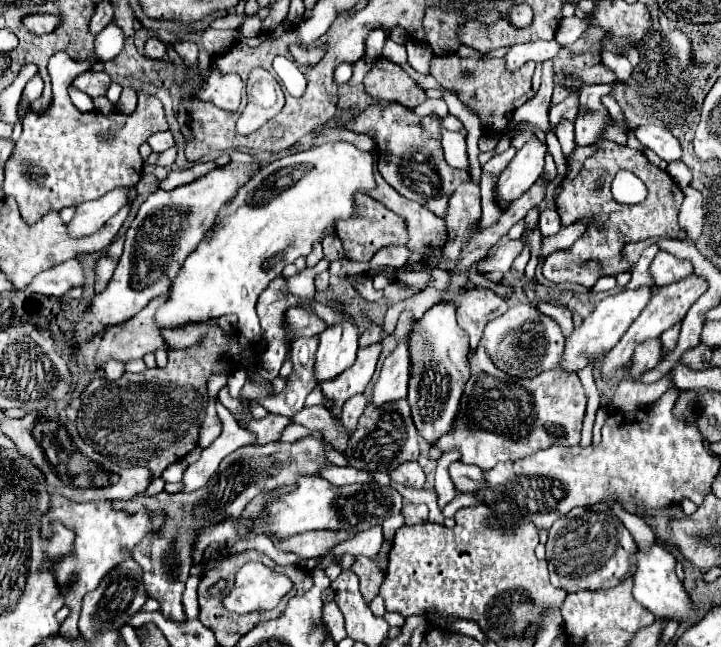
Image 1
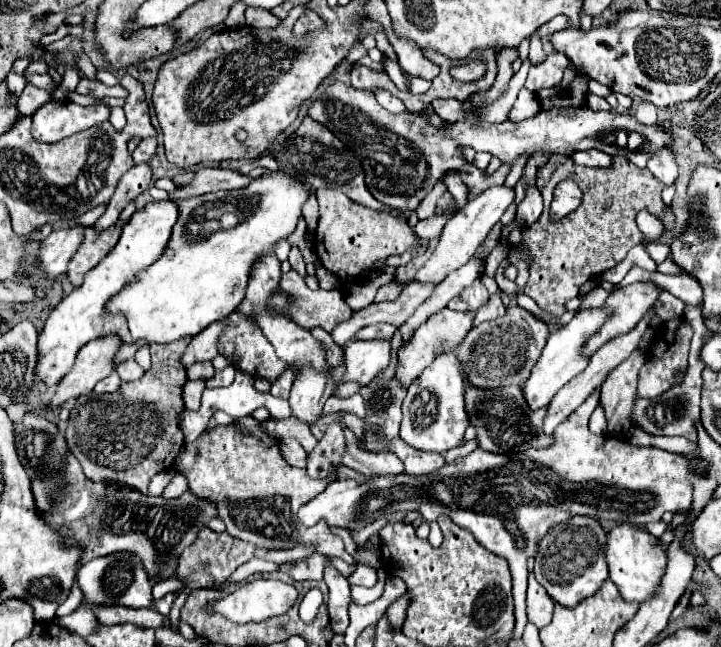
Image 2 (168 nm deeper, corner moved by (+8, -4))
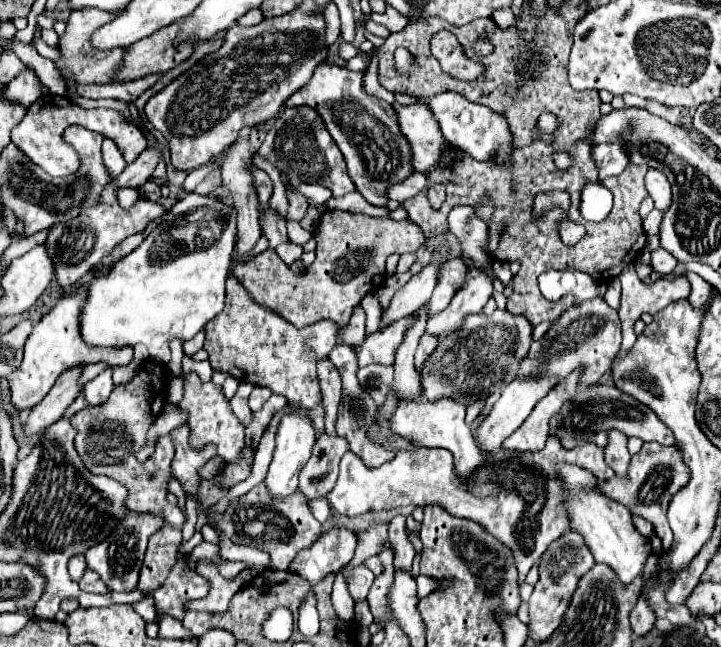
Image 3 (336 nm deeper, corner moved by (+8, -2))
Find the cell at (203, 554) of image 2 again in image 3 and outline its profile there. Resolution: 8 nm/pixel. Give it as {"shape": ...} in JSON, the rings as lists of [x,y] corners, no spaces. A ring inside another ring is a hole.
{"shape":[[[158,363],[152,365],[152,373],[142,369],[140,373],[136,373],[136,377],[130,383],[114,387],[114,391],[110,393],[106,403],[98,405],[98,407],[86,405],[82,411],[78,411],[72,417],[72,423],[78,429],[76,451],[90,473],[106,475],[106,477],[118,481],[120,485],[124,485],[130,493],[130,497],[126,497],[126,503],[130,509],[162,511],[166,515],[168,523],[182,529],[186,517],[182,515],[182,511],[176,505],[168,503],[168,499],[166,499],[168,483],[170,483],[170,479],[174,479],[174,473],[170,467],[170,461],[174,457],[174,447],[170,445],[170,435],[164,435],[158,439],[156,451],[150,459],[146,459],[144,463],[134,461],[134,453],[144,445],[146,431],[154,423],[154,419],[158,417],[158,413],[162,411],[164,401],[166,401],[164,399],[166,389],[164,389],[162,375],[164,375],[164,367],[162,365],[158,367]]]}

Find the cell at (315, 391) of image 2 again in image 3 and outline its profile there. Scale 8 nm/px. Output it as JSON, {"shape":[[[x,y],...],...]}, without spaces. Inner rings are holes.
{"shape":[[[300,407],[300,409],[292,411],[290,415],[286,415],[278,427],[274,457],[268,467],[268,475],[264,479],[266,489],[272,499],[286,499],[298,489],[298,473],[302,471],[306,461],[310,459],[312,447],[314,447],[314,427],[312,427],[312,421],[310,421],[306,409]]]}

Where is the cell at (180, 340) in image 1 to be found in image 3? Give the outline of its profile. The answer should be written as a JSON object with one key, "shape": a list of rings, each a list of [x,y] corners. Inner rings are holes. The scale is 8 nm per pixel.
{"shape":[[[102,362],[86,365],[80,377],[80,383],[85,385],[88,381],[94,379],[94,377],[96,377],[98,374],[100,374],[100,372],[107,368],[109,368],[109,366]]]}

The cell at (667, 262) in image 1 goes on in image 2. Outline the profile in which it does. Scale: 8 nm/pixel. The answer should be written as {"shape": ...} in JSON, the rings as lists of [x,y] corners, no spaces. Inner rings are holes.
{"shape":[[[638,281],[638,283],[632,283],[632,285],[612,293],[606,299],[604,307],[614,309],[614,317],[610,317],[610,323],[602,325],[602,329],[596,333],[596,337],[592,337],[588,341],[586,353],[592,355],[606,341],[634,329],[634,325],[642,319],[642,315],[658,301],[660,291],[662,289],[652,281]]]}

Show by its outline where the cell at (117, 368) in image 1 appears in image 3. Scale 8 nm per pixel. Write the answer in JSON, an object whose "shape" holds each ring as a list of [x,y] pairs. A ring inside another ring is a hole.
{"shape":[[[104,369],[98,377],[94,377],[92,381],[88,381],[84,385],[84,393],[86,393],[86,401],[88,405],[96,407],[100,403],[104,403],[108,399],[108,395],[112,393],[112,369]]]}

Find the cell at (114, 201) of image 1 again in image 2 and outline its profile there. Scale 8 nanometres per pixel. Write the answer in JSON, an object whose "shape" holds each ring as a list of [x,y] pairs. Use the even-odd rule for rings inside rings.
{"shape":[[[72,221],[70,227],[52,231],[42,241],[40,261],[42,261],[42,269],[46,271],[48,277],[54,279],[56,275],[66,271],[68,261],[74,257],[74,253],[78,251],[78,247],[84,241],[84,233],[86,233],[86,225]]]}

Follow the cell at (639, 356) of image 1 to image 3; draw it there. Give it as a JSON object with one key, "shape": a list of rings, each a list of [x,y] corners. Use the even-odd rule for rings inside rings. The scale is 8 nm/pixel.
{"shape":[[[610,431],[608,437],[610,437],[610,443],[604,449],[604,459],[614,469],[616,475],[626,477],[628,463],[630,463],[630,453],[626,449],[626,437],[620,431]]]}

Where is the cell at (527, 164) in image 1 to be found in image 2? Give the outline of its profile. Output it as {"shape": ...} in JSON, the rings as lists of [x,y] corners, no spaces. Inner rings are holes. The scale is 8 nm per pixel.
{"shape":[[[496,185],[496,187],[490,187],[484,193],[480,193],[476,199],[468,201],[462,209],[458,209],[458,213],[446,223],[432,257],[416,273],[416,279],[420,283],[440,283],[440,281],[444,281],[444,277],[448,273],[452,273],[454,269],[462,267],[476,253],[480,243],[488,237],[490,229],[500,221],[500,217],[504,215],[504,211],[508,209],[508,205],[512,201],[514,201],[514,187]]]}

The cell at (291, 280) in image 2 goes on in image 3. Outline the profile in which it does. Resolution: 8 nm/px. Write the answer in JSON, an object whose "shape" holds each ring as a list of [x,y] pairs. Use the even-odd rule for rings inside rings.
{"shape":[[[326,211],[320,217],[320,233],[316,245],[316,259],[302,275],[296,275],[284,265],[284,261],[268,249],[246,263],[232,269],[232,275],[250,291],[256,303],[274,309],[294,327],[306,327],[310,323],[330,319],[336,325],[348,325],[352,311],[366,293],[376,291],[386,279],[388,255],[404,255],[418,251],[424,245],[420,227],[410,221],[392,221],[384,217],[370,217],[350,211]]]}

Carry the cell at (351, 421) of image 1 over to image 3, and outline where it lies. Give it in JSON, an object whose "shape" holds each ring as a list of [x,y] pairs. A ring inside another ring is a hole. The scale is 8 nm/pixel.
{"shape":[[[320,435],[312,449],[312,457],[306,467],[300,471],[300,491],[312,501],[318,497],[326,497],[338,477],[338,463],[342,455],[348,451],[346,439]]]}

